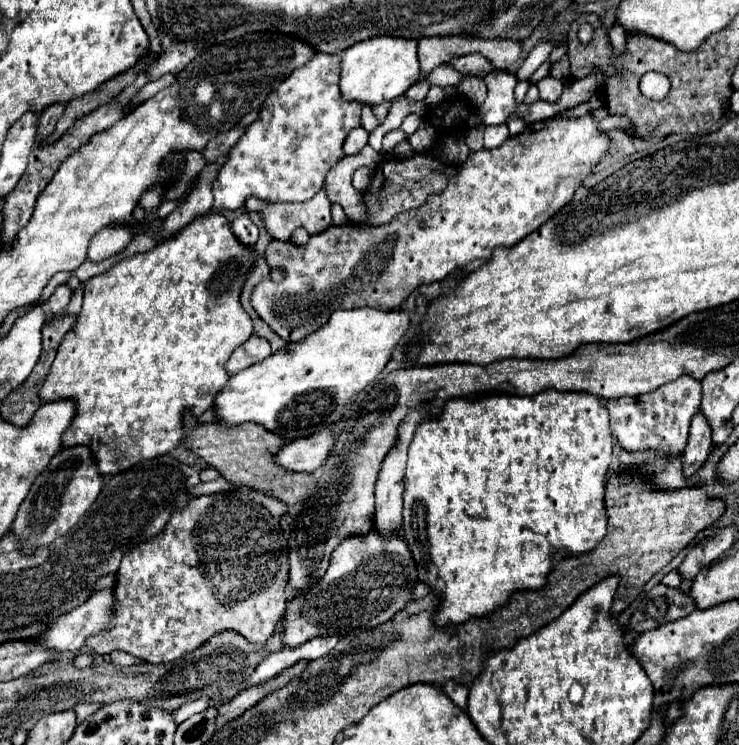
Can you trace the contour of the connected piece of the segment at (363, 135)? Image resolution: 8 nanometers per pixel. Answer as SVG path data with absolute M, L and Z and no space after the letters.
M359 126L359 128L353 128L349 134L347 134L347 138L345 138L345 142L343 142L343 152L345 154L355 154L355 152L359 152L365 144L367 144L367 138L369 138L369 134Z

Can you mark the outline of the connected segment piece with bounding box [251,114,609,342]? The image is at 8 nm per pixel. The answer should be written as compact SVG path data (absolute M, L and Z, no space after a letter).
M589 114L569 120L549 118L527 124L519 136L505 140L501 146L471 154L457 166L457 172L449 178L449 184L441 194L429 196L427 204L407 210L387 224L331 224L327 230L311 236L309 242L301 246L273 240L265 250L265 260L269 268L281 268L285 278L281 282L273 282L271 276L263 278L251 290L251 306L285 342L299 342L313 334L329 322L335 310L353 310L363 306L397 310L421 284L437 282L471 260L489 260L495 246L513 246L523 240L523 236L539 228L539 224L549 220L561 206L569 204L577 186L581 186L585 176L591 174L599 158L607 154L607 148L607 136L597 130L597 120Z

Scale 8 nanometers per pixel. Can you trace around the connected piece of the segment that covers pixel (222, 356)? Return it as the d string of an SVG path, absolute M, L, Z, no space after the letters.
M203 214L203 216L197 216L191 224L187 224L175 238L155 246L149 252L125 258L123 262L115 264L105 274L93 276L91 280L87 280L83 308L77 316L77 322L63 336L57 356L45 378L45 384L39 390L39 398L43 402L55 402L55 400L73 400L75 402L75 416L71 420L71 426L67 428L67 432L61 438L63 446L65 448L89 446L89 450L93 452L93 456L97 460L97 470L103 476L113 476L113 474L125 472L125 470L133 468L139 460L151 460L155 456L163 456L163 454L171 452L173 448L177 448L177 444L183 440L185 412L191 412L193 416L201 416L205 410L209 410L213 406L213 400L215 400L219 388L223 388L223 384L227 384L227 380L229 380L229 374L225 372L225 362L229 360L233 350L239 348L253 334L253 322L245 314L243 306L239 304L239 292L243 288L245 276L251 270L251 266L253 266L253 252L233 236L227 218L221 214Z

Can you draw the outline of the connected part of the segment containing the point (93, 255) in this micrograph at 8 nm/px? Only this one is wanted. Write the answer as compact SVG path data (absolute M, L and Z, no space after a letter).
M127 224L123 226L107 226L103 228L103 232L99 232L95 236L95 240L91 240L91 248L89 248L89 260L91 262L101 262L117 252L121 252L131 240L133 240L135 232L131 232L131 228L127 228Z

